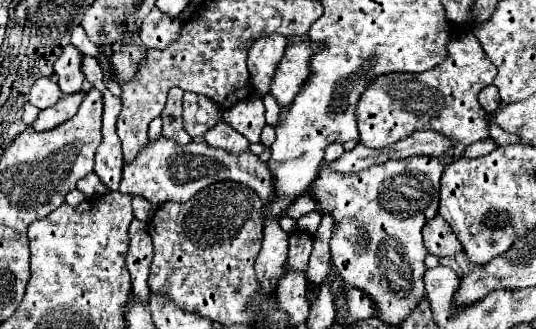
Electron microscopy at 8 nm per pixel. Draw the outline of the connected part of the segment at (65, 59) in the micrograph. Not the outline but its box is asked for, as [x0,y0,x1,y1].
[54,46,84,94]

